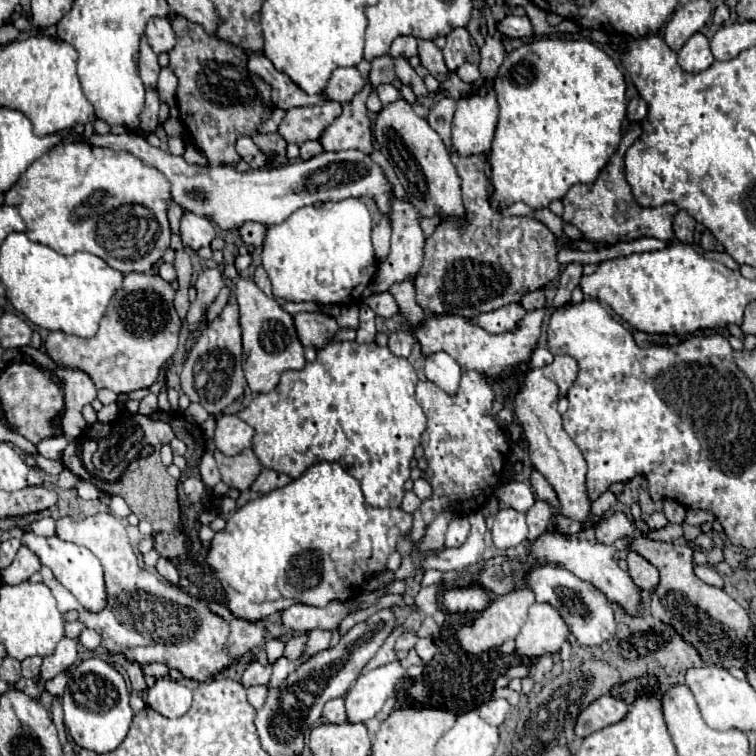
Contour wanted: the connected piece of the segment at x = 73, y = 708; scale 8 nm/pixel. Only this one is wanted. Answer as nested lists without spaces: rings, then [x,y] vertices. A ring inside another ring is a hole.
[[[88,658],[80,662],[68,678],[66,692],[62,696],[64,724],[80,748],[94,750],[98,754],[116,750],[126,738],[132,722],[132,708],[128,704],[128,690],[122,674],[100,658]]]

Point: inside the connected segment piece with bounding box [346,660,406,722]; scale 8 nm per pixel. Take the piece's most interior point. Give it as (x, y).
(365, 699)

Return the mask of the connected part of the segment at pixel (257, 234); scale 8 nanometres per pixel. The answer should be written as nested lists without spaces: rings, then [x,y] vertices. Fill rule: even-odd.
[[[246,222],[246,224],[240,228],[240,236],[242,236],[242,240],[244,240],[246,244],[262,246],[264,236],[266,236],[266,226],[256,224],[256,222]]]

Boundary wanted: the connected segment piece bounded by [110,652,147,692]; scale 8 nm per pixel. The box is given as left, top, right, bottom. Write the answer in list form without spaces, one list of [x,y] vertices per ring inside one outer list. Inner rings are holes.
[[[110,652],[110,656],[115,663],[121,664],[126,670],[127,674],[129,675],[133,691],[140,692],[147,689],[142,668],[138,664],[131,663],[125,658],[124,655],[120,653]]]

